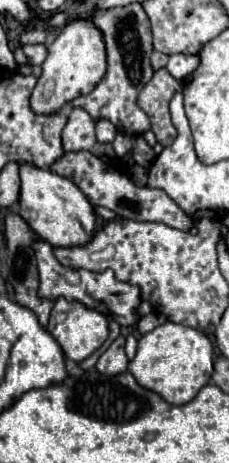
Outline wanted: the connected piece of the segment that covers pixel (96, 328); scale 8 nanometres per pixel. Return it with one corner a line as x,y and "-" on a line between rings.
58,298
54,308
52,308
52,314
50,314
50,322
46,326
46,330
56,338
56,342
62,346
64,350
64,356
72,362
82,362
86,360
90,354
94,354
102,342
108,338
108,320
92,310
92,308
86,308
82,302
68,302
66,298

